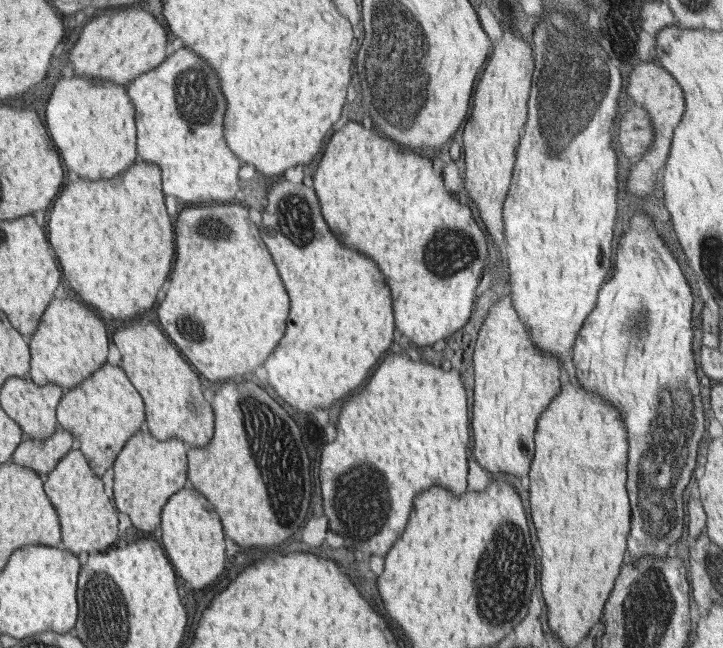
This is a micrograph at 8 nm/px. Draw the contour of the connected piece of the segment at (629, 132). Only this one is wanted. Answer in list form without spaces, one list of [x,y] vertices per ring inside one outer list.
[[[633,106],[621,119],[618,128],[618,144],[629,158],[639,158],[654,142],[653,119],[644,107]]]

